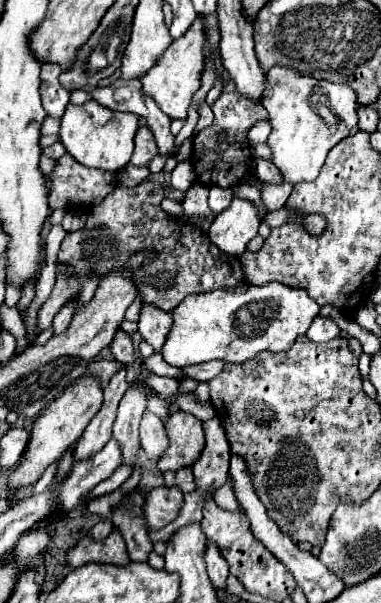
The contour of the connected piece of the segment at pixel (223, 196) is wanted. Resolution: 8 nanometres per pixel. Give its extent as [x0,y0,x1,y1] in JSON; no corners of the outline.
[209,189,233,211]

